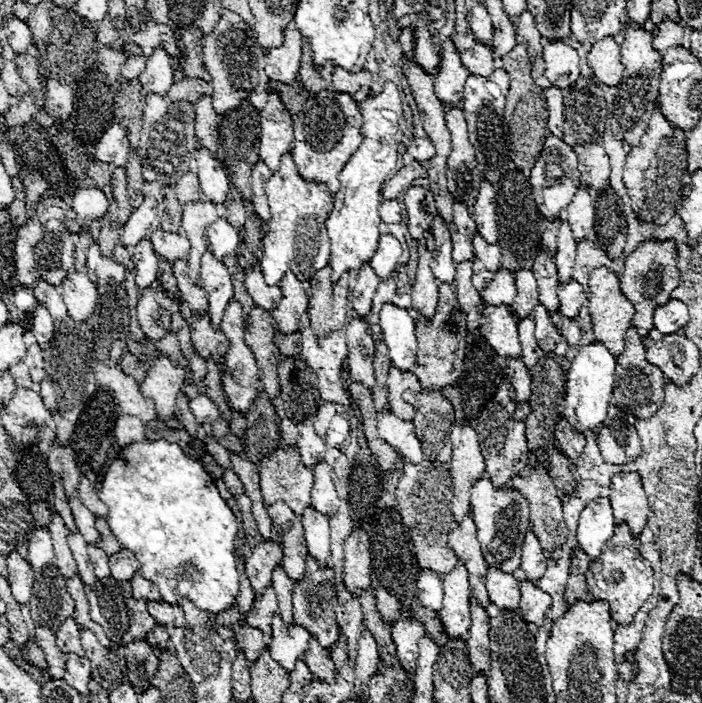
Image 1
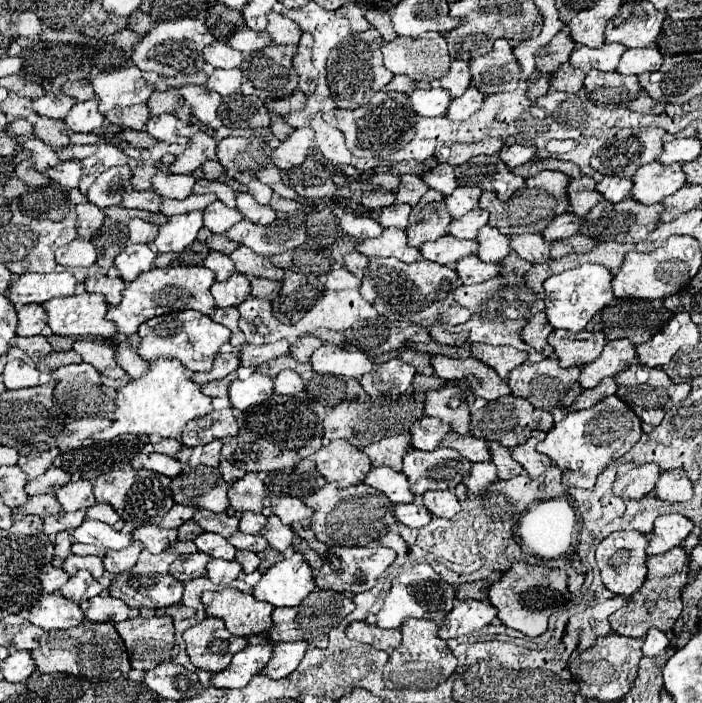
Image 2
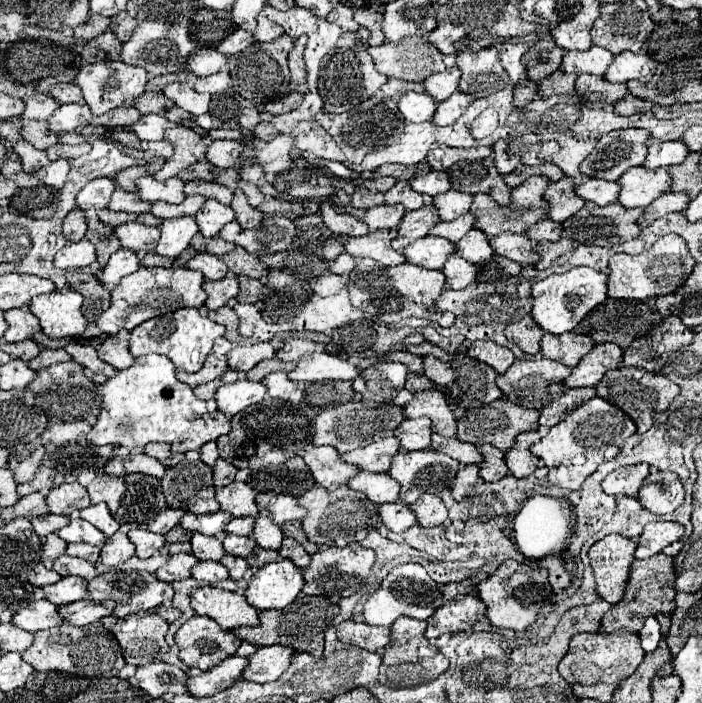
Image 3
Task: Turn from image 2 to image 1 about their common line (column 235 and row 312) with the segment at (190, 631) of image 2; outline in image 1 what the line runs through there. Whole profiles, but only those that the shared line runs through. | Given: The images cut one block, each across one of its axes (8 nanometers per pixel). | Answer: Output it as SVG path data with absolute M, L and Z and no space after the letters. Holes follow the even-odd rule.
M672 240L646 242L646 244L638 246L626 258L626 268L624 268L624 274L620 276L620 288L622 288L622 294L636 308L632 326L636 328L638 334L642 334L642 342L648 338L648 332L654 328L654 324L652 324L654 308L658 308L658 304L666 304L666 300L670 300L670 294L678 286L678 280L680 280L678 254L676 254L676 248L674 248Z

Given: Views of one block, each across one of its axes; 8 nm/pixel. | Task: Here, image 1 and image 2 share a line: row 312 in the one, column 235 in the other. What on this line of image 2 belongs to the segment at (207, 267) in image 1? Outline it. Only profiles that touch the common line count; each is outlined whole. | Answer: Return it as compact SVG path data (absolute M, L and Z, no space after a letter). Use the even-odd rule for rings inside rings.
M220 200L212 202L204 210L204 228L208 228L212 234L224 234L230 226L242 220L242 214L236 208L228 208Z

